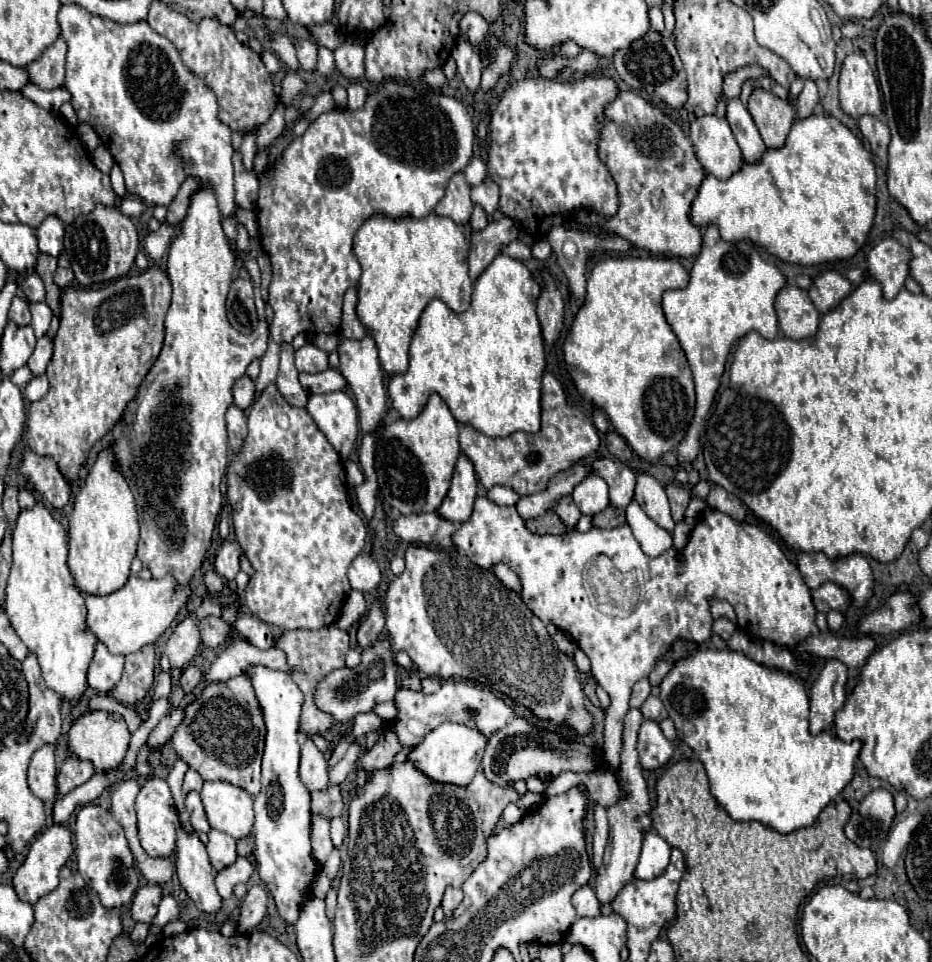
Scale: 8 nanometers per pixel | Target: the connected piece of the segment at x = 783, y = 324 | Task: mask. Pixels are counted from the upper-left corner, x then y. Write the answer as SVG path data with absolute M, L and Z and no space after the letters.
M786 285L776 297L780 329L790 339L810 339L816 335L820 313L808 293L796 285Z

